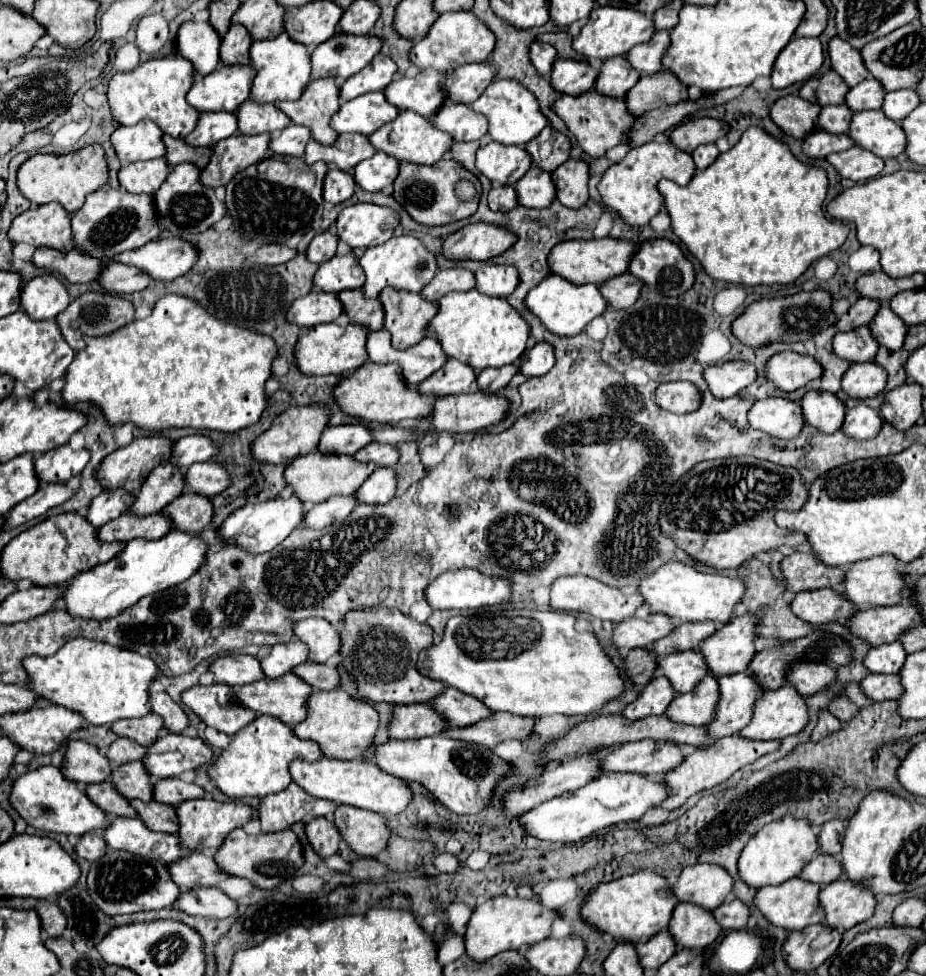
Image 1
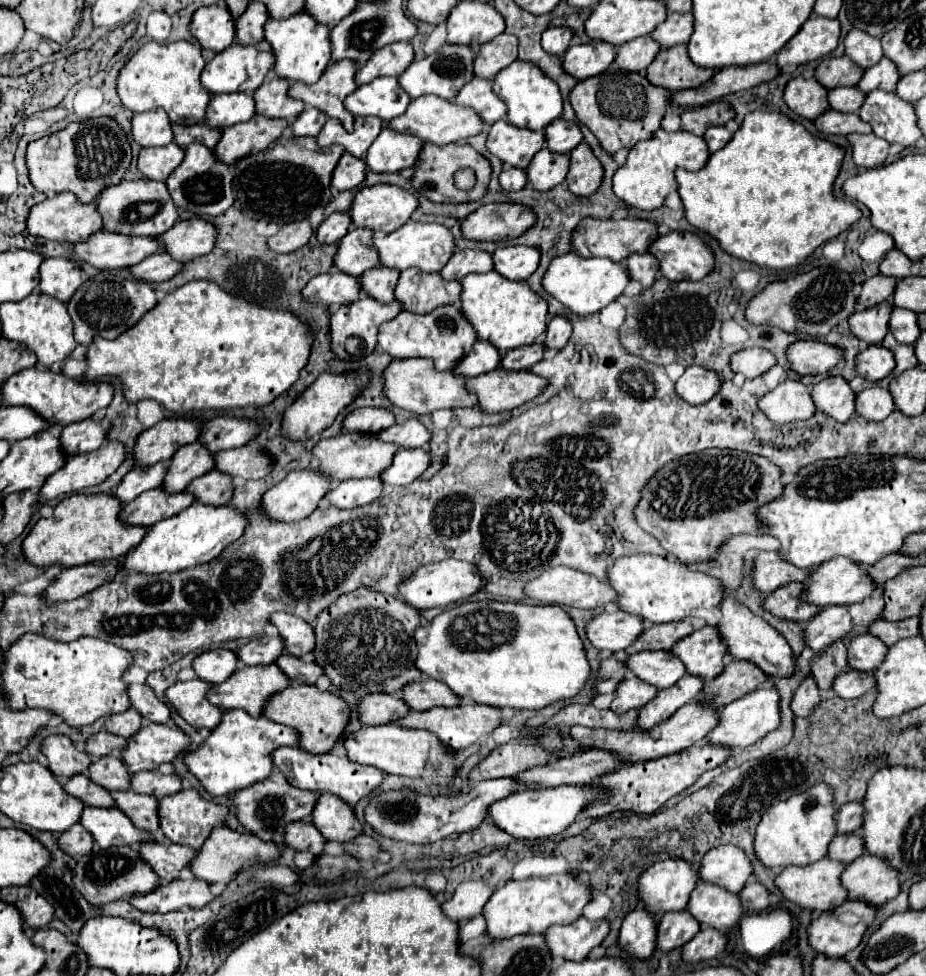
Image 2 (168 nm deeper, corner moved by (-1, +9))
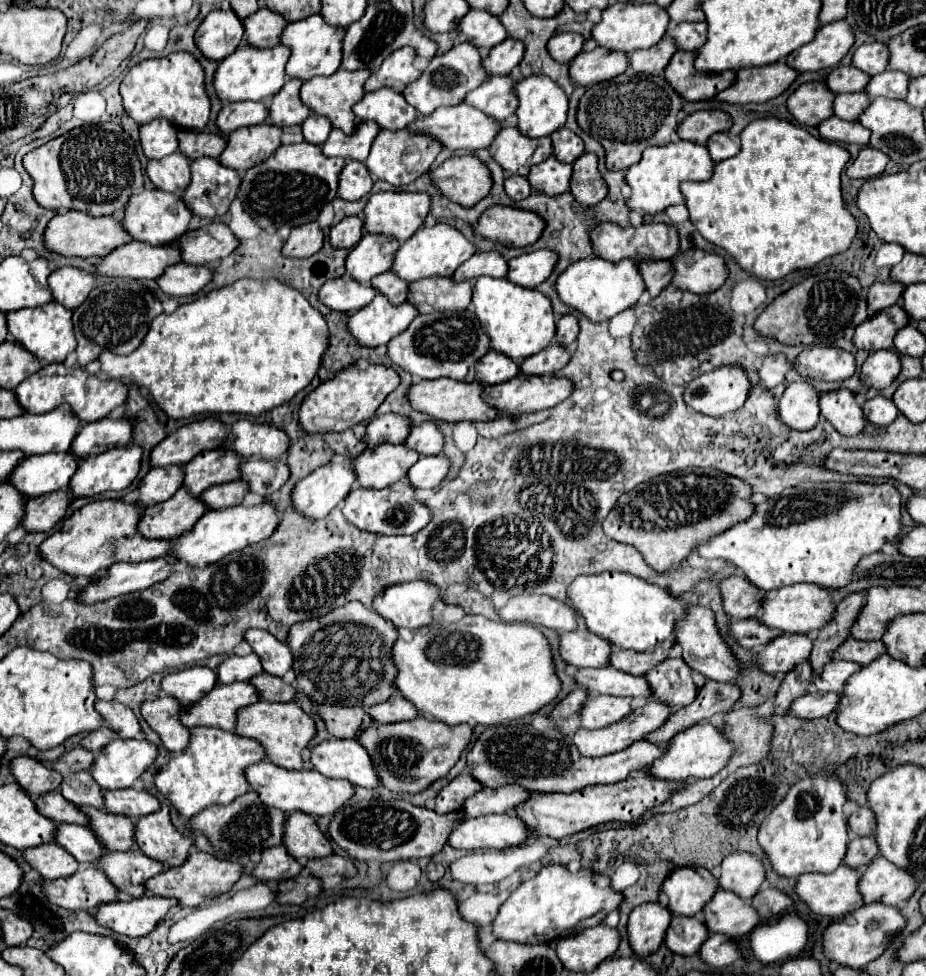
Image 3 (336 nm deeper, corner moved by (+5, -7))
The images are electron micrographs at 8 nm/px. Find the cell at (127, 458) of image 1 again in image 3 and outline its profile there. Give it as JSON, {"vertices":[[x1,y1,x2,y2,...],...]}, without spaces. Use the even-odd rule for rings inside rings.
{"vertices":[[216,418,196,420,186,424,166,436,150,456,152,466,170,466,188,464,196,454,204,450,220,448,228,440,228,426]]}

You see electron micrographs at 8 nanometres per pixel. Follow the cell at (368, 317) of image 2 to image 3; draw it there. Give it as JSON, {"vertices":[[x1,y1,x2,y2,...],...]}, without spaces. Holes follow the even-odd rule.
{"vertices":[[378,294,372,304,350,316,348,328,360,344,382,346,404,332,416,316,418,310,410,302,396,306,384,294]]}

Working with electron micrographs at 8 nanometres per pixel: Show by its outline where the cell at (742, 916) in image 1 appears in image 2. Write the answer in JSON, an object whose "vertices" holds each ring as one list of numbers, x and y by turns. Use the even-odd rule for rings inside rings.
{"vertices":[[748,880,738,896,746,912,760,912,768,906,768,890,756,880]]}

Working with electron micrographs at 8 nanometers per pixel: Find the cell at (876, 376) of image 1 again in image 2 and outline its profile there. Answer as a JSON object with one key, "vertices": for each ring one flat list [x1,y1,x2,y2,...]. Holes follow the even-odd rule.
{"vertices":[[868,346,864,350,860,350,860,354,856,356,856,374,870,380,870,382,878,382,882,378,886,378,892,370,894,370,896,362,894,362,894,354,890,350,886,350,884,346]]}

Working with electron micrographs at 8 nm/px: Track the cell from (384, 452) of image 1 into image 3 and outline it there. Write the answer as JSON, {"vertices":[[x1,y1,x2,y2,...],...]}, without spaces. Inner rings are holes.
{"vertices":[[422,422,412,428,406,444,420,454,440,454,444,448,444,436,436,422]]}

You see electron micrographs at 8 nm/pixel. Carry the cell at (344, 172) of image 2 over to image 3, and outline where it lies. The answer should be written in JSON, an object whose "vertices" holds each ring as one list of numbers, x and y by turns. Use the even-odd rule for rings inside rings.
{"vertices":[[350,160,346,162,344,170,340,172,340,188,338,188,338,196,342,200,360,200,362,196,366,196,372,188,372,178,368,168,358,162,358,160]]}

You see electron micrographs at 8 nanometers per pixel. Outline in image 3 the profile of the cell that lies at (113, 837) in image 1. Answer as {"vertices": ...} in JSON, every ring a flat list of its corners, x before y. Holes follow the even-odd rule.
{"vertices":[[58,824,54,842,68,850,82,866,88,866,102,856,102,846,96,844,94,832,88,826]]}

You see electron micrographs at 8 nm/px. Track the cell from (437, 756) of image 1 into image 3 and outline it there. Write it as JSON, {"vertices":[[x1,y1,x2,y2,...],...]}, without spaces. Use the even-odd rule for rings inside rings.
{"vertices":[[330,738,310,750,310,766,328,778,342,778,354,786,378,788,378,776,368,752,356,740]]}

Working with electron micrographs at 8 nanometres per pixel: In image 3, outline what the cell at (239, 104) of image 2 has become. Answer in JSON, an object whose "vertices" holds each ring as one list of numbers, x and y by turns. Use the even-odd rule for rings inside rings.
{"vertices":[[230,102,218,114,218,128,224,136,240,126,262,124,268,118,268,106,264,102]]}

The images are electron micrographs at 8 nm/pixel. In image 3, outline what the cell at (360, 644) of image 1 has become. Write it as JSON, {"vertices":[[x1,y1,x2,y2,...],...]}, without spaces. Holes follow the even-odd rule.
{"vertices":[[348,602,344,606,334,608,330,614,298,622,290,628,286,644,294,656,294,672,298,688,316,704,340,704,340,706,362,706,364,710,372,704,388,700,396,688,392,688,392,680,396,676,396,666,392,664,392,644,396,642,398,632,388,620,376,614,362,604]]}

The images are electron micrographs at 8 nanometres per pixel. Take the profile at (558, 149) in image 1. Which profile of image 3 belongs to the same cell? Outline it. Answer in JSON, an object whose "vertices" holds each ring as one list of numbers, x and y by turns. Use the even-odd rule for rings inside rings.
{"vertices":[[568,128,556,130,550,138,552,138,552,146,554,146,554,156,560,158,562,162,572,164,584,152,582,138]]}

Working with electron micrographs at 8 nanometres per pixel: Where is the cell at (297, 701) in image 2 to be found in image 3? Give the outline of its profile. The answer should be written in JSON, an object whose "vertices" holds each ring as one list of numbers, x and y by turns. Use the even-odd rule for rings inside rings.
{"vertices":[[256,702,250,706,244,706,236,712,236,730,238,736,254,738,264,746,266,760,272,764,278,764,288,770,300,770,304,768,302,752,306,744,314,738,316,728,314,720,294,702,288,704,274,704,274,702]]}

